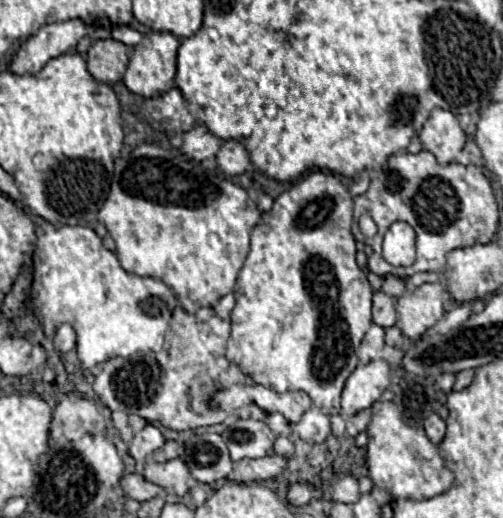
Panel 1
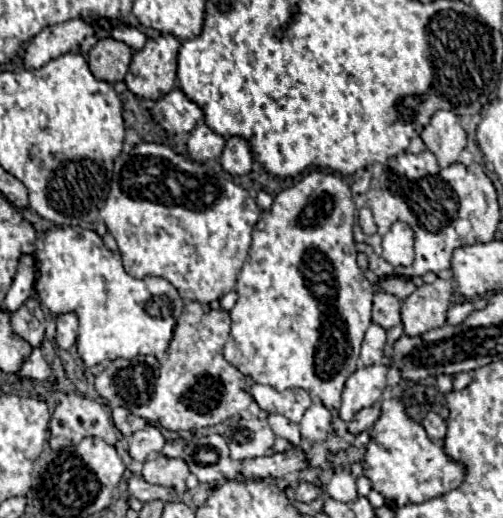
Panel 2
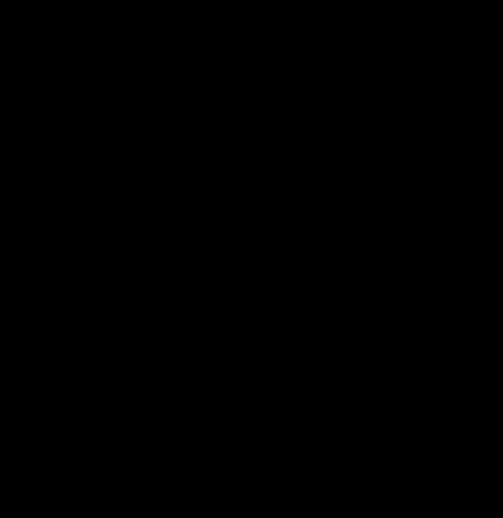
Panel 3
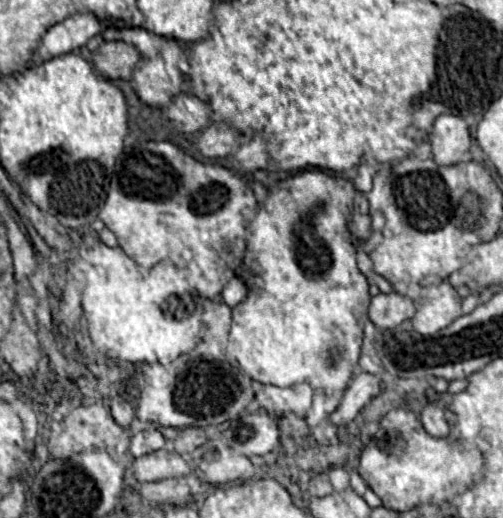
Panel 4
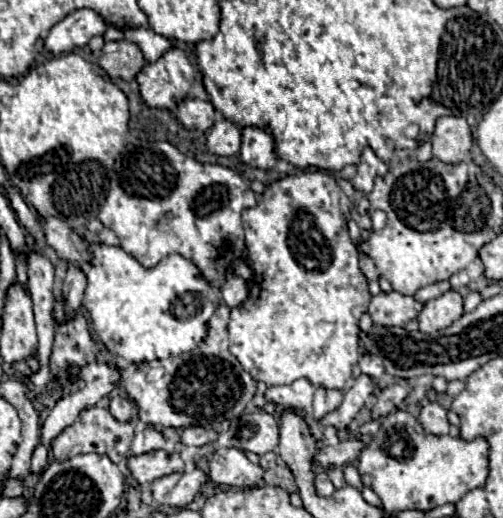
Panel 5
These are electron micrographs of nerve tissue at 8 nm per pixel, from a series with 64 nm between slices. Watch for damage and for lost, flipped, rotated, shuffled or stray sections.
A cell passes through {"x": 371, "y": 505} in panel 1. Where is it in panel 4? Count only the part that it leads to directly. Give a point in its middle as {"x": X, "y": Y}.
{"x": 346, "y": 511}

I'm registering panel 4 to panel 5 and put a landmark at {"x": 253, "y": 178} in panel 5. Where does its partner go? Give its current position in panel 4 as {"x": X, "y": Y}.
{"x": 253, "y": 178}

